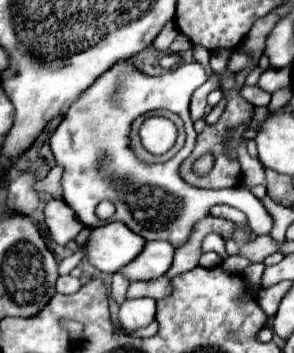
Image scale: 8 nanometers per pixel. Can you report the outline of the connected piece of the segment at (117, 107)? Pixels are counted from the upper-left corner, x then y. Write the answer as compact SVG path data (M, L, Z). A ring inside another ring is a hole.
M118 62L68 108L64 120L50 136L50 146L56 164L64 168L64 202L78 214L86 227L96 227L102 222L94 210L102 200L110 200L116 204L112 220L124 222L144 240L168 240L174 248L180 248L188 242L194 224L206 218L212 206L228 204L246 214L250 228L258 236L270 234L274 220L264 208L262 200L258 200L250 190L242 190L238 186L224 190L194 188L178 176L178 166L184 158L188 158L196 140L190 118L190 98L194 90L206 80L208 74L200 62L180 64L176 70L162 76L146 76L132 64ZM158 108L170 110L184 120L186 144L174 158L164 164L144 164L128 146L130 124L140 114ZM86 216L89 216L89 220L86 220Z

